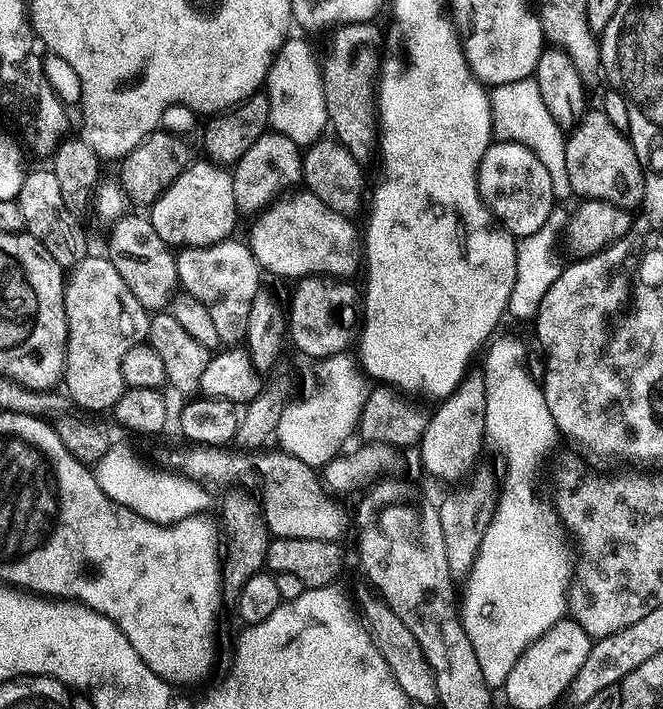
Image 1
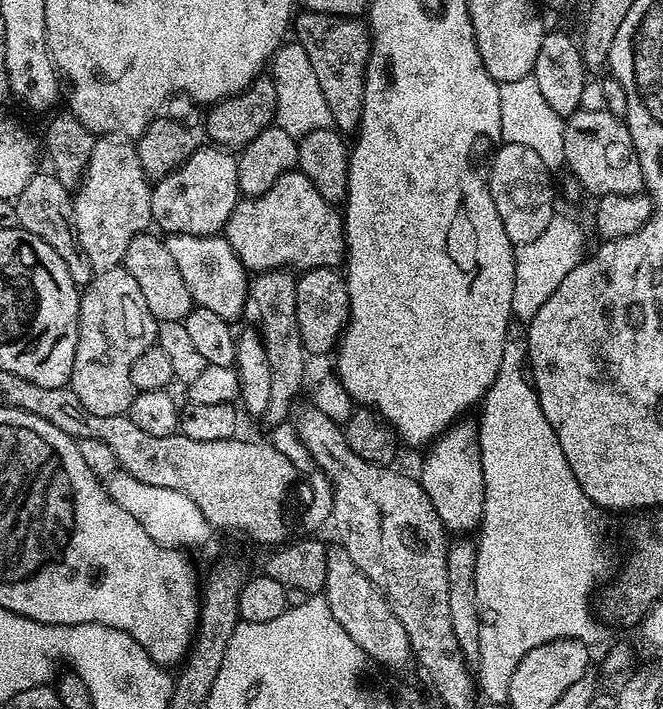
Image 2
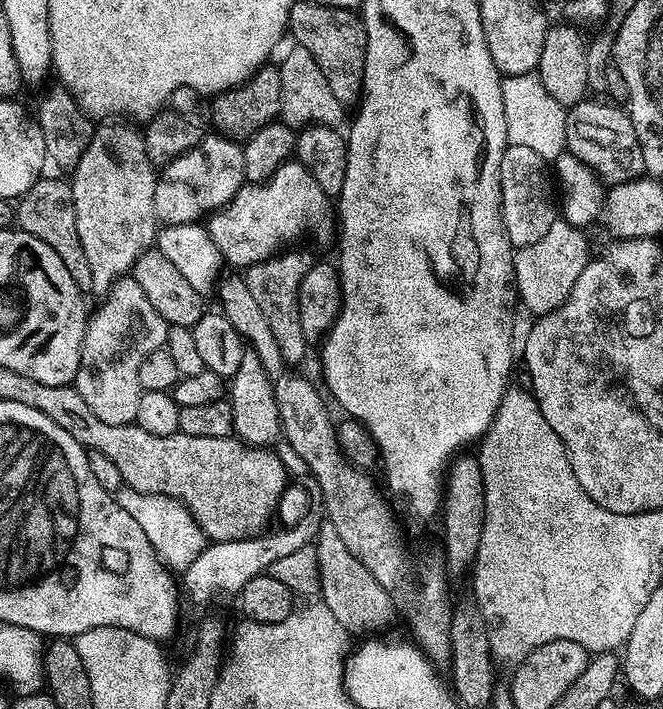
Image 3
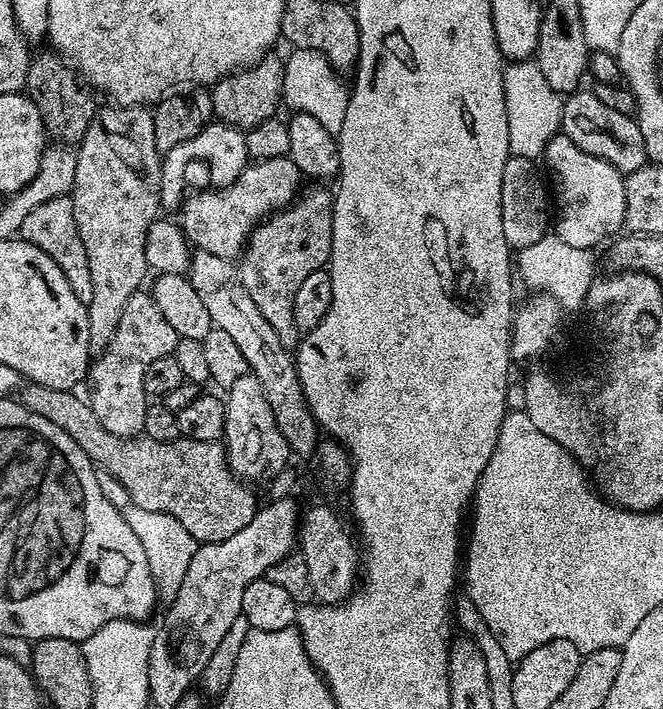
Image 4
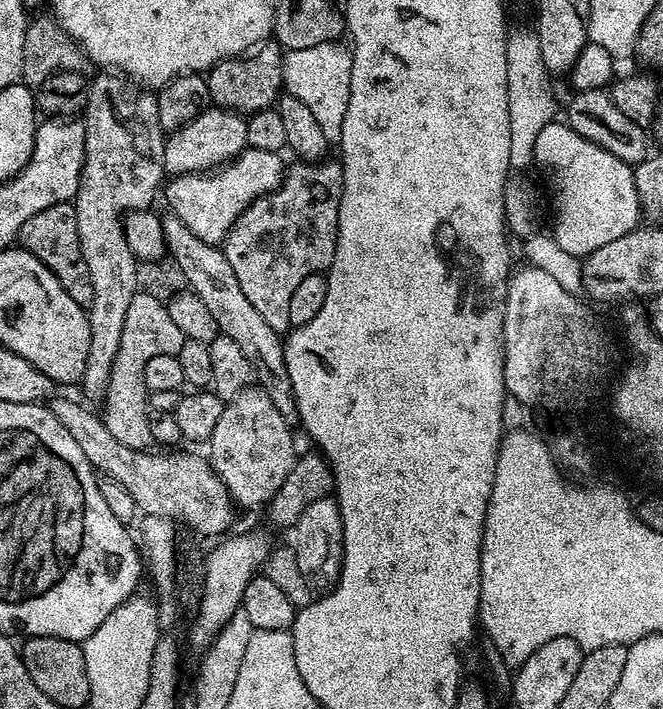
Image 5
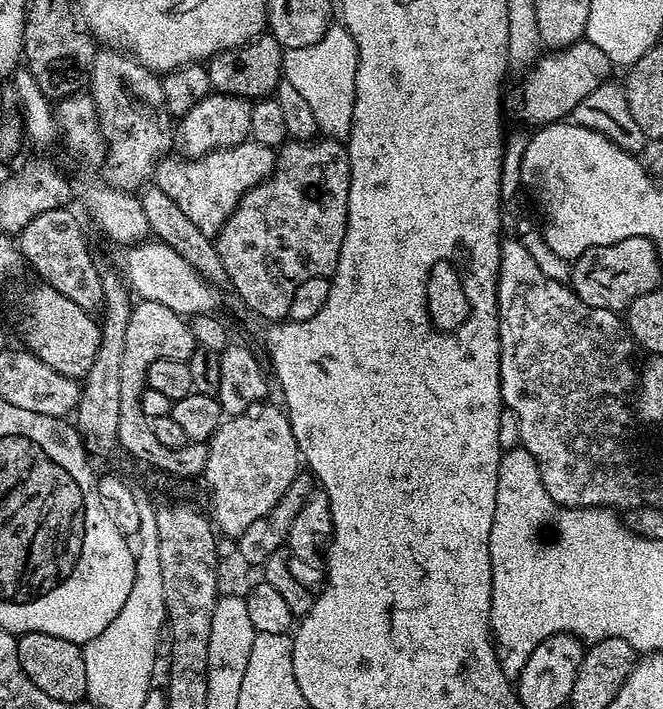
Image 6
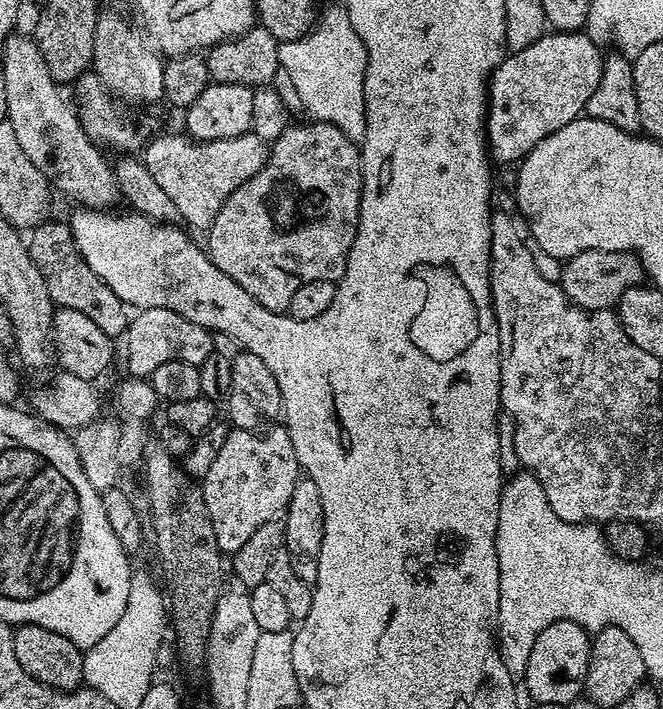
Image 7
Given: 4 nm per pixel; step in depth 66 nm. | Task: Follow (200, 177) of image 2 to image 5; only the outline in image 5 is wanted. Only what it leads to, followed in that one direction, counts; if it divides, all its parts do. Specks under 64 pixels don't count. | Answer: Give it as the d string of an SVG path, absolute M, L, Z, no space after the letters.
M210 106L164 141L164 171L169 177L188 172L215 170L233 160L248 147L248 121L241 113Z

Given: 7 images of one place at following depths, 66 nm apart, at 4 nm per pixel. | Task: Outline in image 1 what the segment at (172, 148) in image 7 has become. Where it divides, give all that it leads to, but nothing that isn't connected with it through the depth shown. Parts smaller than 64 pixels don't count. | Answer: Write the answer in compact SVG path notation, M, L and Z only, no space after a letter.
M307 190L295 192L288 194L293 196L285 195L283 198L273 200L253 219L257 220L253 222L248 236L246 235L246 243L261 269L267 275L269 272L272 276L292 276L291 278L306 276L352 278L355 272L357 275L362 264L362 236L358 228L351 224L353 221L341 213L330 210L329 206L316 198L314 193Z

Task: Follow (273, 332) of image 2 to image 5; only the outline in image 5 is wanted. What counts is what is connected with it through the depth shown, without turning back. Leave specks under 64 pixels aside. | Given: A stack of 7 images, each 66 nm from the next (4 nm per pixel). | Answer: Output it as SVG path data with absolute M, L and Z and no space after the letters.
M296 162L289 167L282 181L273 192L260 196L234 222L234 226L224 239L222 251L226 262L234 269L242 294L253 304L254 310L270 327L281 334L289 331L290 297L305 278L327 273L334 262L334 250L338 238L338 206L342 198L344 172L339 163Z

